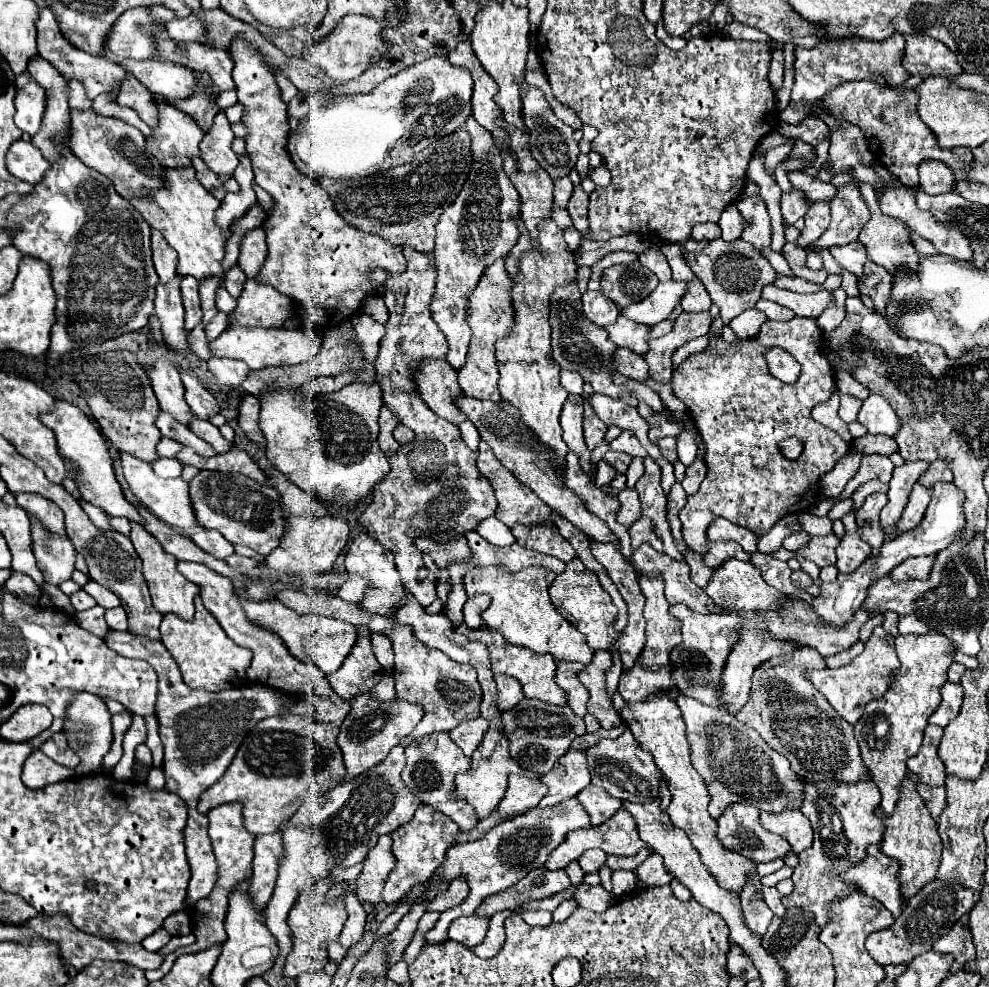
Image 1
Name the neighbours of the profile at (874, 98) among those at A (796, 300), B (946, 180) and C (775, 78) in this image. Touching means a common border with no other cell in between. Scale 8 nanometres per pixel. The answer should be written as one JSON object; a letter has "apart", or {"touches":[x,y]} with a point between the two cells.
{"A":"apart","B":{"touches":[933,159]},"C":"apart"}

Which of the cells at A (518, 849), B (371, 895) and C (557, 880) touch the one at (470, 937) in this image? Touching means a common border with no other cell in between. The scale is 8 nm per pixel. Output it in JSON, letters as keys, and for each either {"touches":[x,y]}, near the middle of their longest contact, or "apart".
{"A":{"touches":[453,920]},"B":"apart","C":{"touches":[479,917]}}

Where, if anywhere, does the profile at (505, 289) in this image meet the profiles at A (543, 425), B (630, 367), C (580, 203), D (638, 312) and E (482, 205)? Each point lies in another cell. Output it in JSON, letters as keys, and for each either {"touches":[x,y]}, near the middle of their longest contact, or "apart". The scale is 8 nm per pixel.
{"A":{"touches":[511,327]},"B":"apart","C":"apart","D":"apart","E":{"touches":[466,307]}}

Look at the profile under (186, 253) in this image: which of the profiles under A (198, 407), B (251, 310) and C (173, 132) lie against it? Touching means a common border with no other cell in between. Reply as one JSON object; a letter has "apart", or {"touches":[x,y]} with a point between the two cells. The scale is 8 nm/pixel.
{"A":"apart","B":"apart","C":{"touches":[179,168]}}

